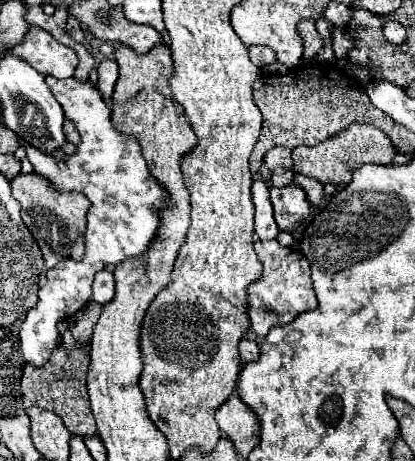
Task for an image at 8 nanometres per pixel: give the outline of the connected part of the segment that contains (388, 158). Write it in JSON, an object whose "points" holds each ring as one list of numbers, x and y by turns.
{"points":[[354,122,346,130,338,132,326,142,320,142,316,146,298,146,292,150,294,160,294,172,310,176,322,184,348,184,352,180,354,170,358,170,364,164,392,164,394,156,398,154,396,146,382,134,382,130]]}

